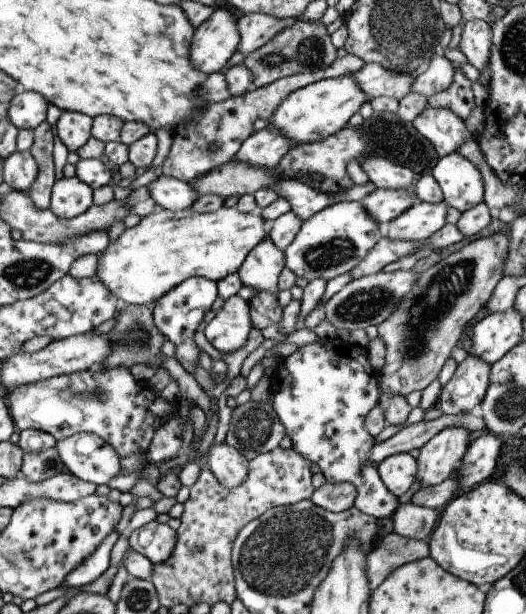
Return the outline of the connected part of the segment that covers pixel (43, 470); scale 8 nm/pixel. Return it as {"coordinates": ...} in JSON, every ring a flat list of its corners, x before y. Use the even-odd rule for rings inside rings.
{"coordinates":[[54,447,39,453,22,453,20,472,30,481,38,482,46,480,67,468,58,458]]}

